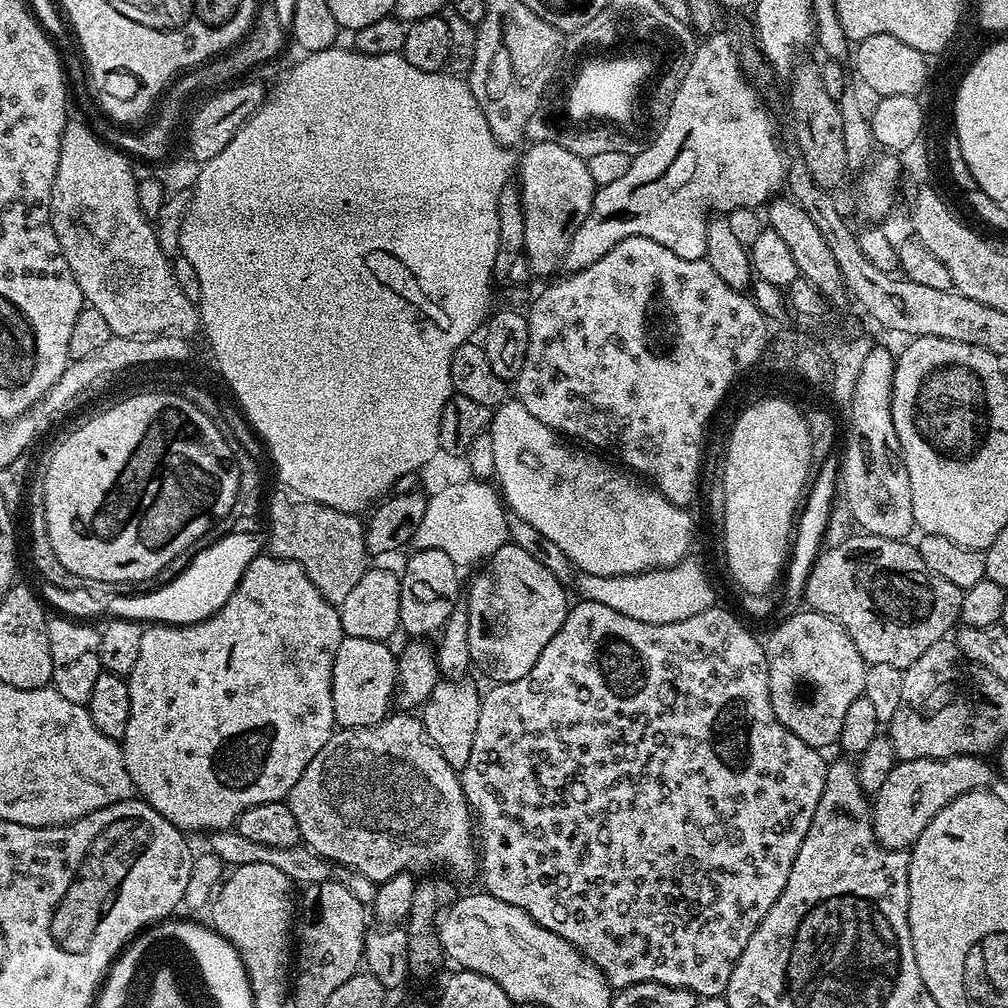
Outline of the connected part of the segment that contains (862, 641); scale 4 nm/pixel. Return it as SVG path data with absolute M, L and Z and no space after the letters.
M853 534L838 542L838 546L825 547L809 570L804 592L807 607L842 625L854 646L858 646L858 654L862 654L865 665L883 662L901 670L909 668L934 646L934 642L945 639L960 619L964 589L926 570L926 562L922 562L916 547L908 543L907 539Z

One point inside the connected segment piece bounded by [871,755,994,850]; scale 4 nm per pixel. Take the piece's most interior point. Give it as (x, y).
(915, 790)

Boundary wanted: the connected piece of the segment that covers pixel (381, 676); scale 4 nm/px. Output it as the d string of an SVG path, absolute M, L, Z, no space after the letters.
M344 636L338 646L338 654L334 654L334 670L332 671L332 697L334 698L334 718L340 728L365 728L371 724L379 724L385 716L389 715L390 709L394 704L396 695L396 662L398 659L395 651L388 649L389 645L382 640L371 640L370 638L356 638Z

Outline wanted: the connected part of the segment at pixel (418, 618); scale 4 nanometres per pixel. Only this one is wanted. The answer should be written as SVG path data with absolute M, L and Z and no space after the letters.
M422 549L413 551L412 557L404 564L404 572L399 577L401 586L400 600L400 622L399 627L408 631L407 634L412 638L428 638L428 635L439 633L443 628L446 618L450 618L450 614L454 610L454 606L461 599L462 584L460 588L461 569L450 560L449 555L444 554L441 550Z

